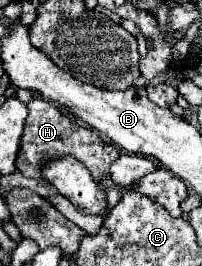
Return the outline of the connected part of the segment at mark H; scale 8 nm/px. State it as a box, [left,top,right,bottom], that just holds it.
[19,97,121,191]

